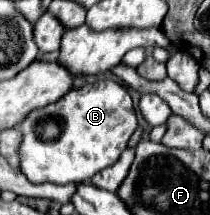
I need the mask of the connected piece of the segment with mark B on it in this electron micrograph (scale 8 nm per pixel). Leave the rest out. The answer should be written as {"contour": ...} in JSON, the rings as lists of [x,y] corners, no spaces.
{"contour":[[[96,80],[74,88],[68,96],[32,110],[20,124],[20,170],[30,182],[90,182],[102,168],[114,164],[136,130],[136,112],[126,88],[114,80]]]}

